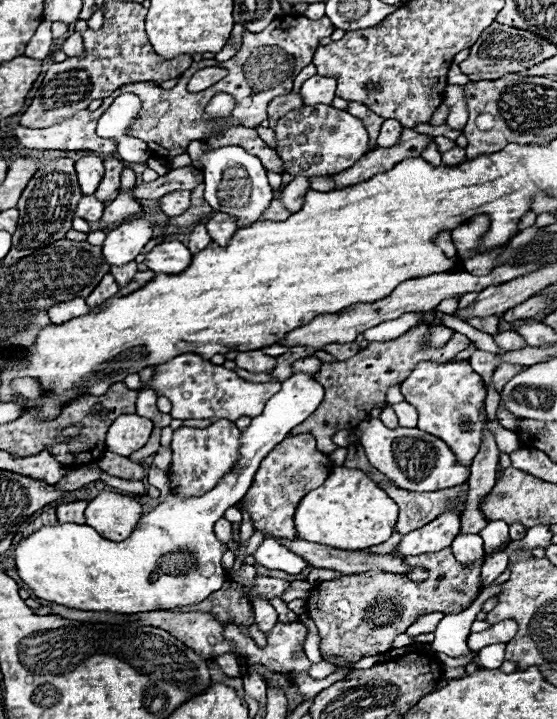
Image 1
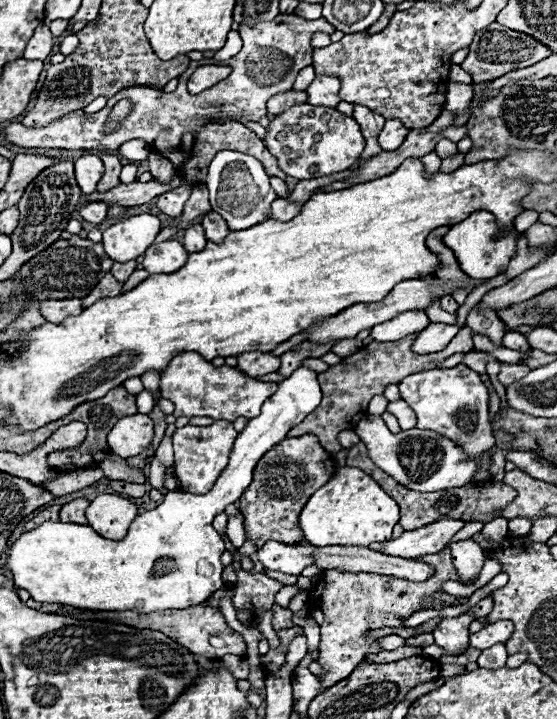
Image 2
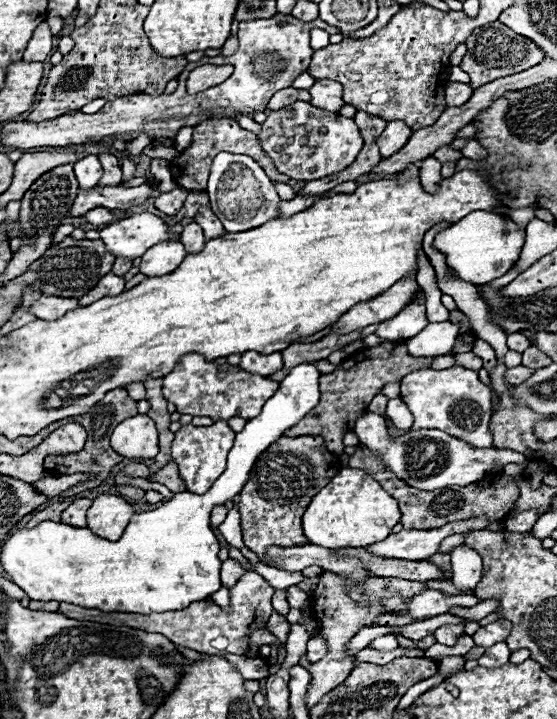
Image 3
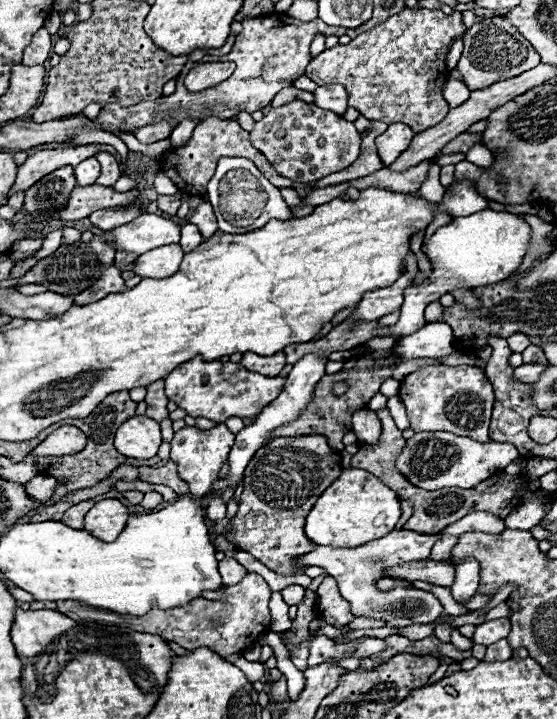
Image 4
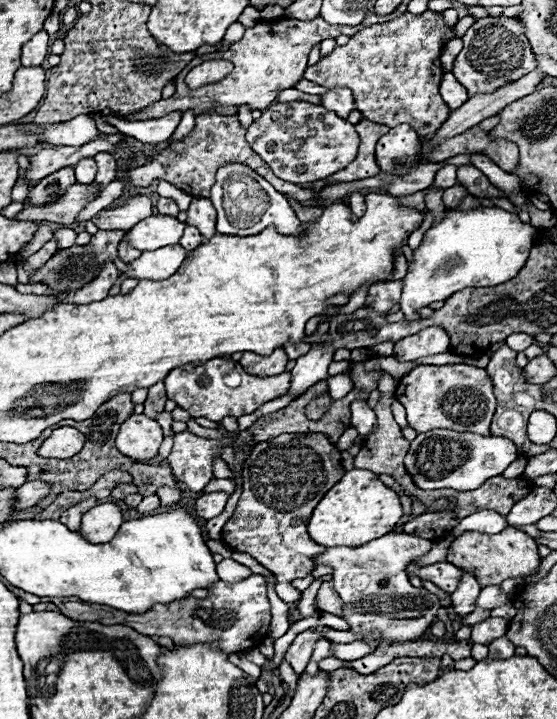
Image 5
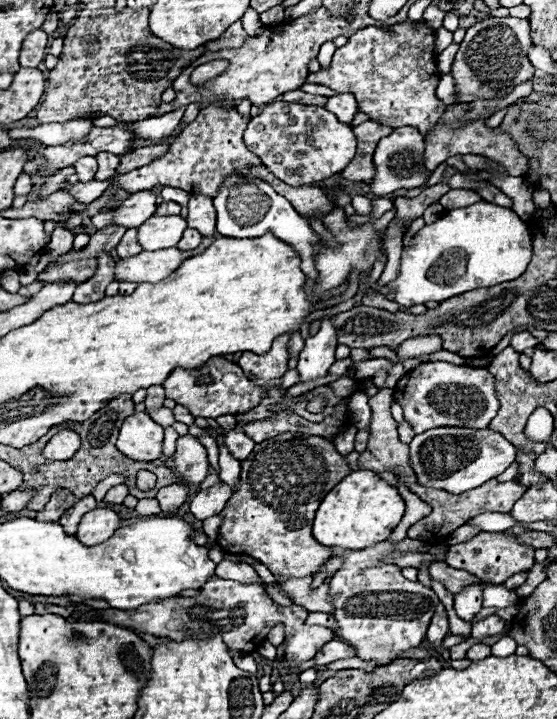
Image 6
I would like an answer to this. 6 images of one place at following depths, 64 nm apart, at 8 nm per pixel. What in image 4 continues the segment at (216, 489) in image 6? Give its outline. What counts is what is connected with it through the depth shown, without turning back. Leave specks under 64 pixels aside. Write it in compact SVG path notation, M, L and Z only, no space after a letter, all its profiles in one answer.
M212 498L208 504L206 504L206 518L210 522L218 522L226 516L226 502L222 498Z

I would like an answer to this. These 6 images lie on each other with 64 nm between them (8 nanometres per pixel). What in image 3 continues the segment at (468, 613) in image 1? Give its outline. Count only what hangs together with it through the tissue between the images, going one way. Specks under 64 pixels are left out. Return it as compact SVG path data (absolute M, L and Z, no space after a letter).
M444 624L440 626L434 636L440 644L446 644L446 646L454 646L456 644L456 638L464 634L464 624Z

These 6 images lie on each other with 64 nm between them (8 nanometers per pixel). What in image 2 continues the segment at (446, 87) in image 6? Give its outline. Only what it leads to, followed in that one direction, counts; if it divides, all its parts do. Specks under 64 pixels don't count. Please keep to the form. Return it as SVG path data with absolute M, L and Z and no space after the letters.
M450 82L448 84L448 92L446 92L446 104L444 108L456 114L456 126L464 126L468 116L468 104L472 102L472 86L470 84L460 84L460 82Z

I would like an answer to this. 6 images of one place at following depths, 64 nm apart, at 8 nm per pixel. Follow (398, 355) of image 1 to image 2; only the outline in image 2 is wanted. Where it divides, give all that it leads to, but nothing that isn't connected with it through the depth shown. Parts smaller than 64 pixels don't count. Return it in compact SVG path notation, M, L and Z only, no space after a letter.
M462 328L454 340L448 344L446 350L436 352L436 354L414 354L410 350L412 342L414 342L414 334L406 336L404 340L396 340L396 342L388 342L388 344L376 344L376 340L372 344L368 344L368 348L364 346L362 350L358 350L356 354L344 358L340 364L330 366L330 370L318 374L324 398L320 402L320 406L316 408L316 412L308 414L306 420L302 420L296 428L292 428L288 432L288 436L302 436L302 434L314 434L320 438L320 444L326 452L336 454L342 450L340 442L338 442L338 434L342 430L354 430L356 424L366 416L366 408L368 402L376 396L376 394L384 394L384 388L388 384L400 382L406 376L410 376L412 372L418 372L420 368L436 368L440 362L444 362L448 356L452 354L466 354L474 348L472 344L472 330L470 328Z

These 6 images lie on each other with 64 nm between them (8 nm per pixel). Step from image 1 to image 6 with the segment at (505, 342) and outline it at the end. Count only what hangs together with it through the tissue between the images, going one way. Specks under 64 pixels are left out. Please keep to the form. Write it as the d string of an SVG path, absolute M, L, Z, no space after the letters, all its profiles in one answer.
M520 332L520 334L514 334L512 340L510 340L510 346L516 350L516 352L522 352L526 348L536 348L540 342L538 338L534 338L530 332Z

